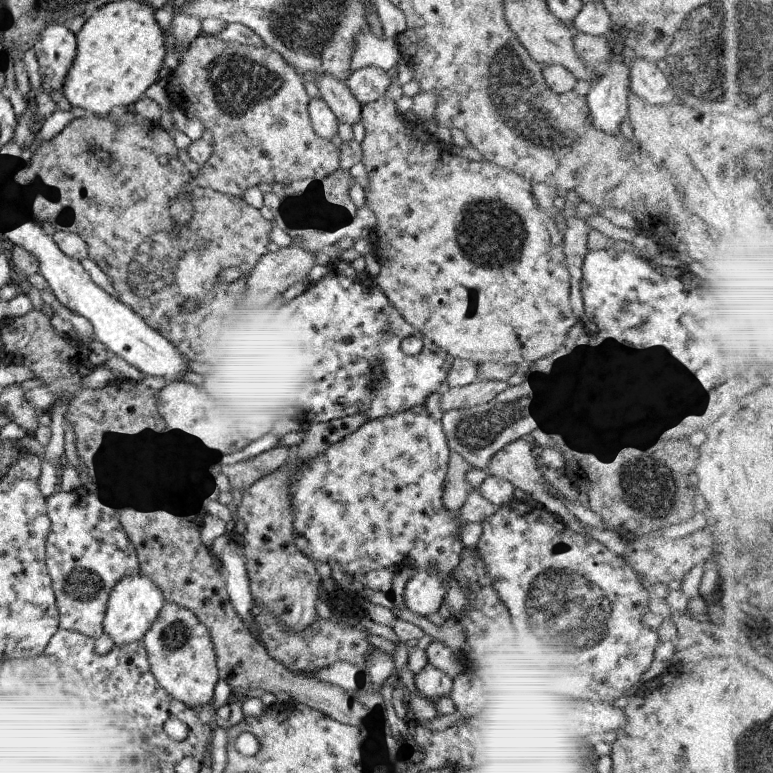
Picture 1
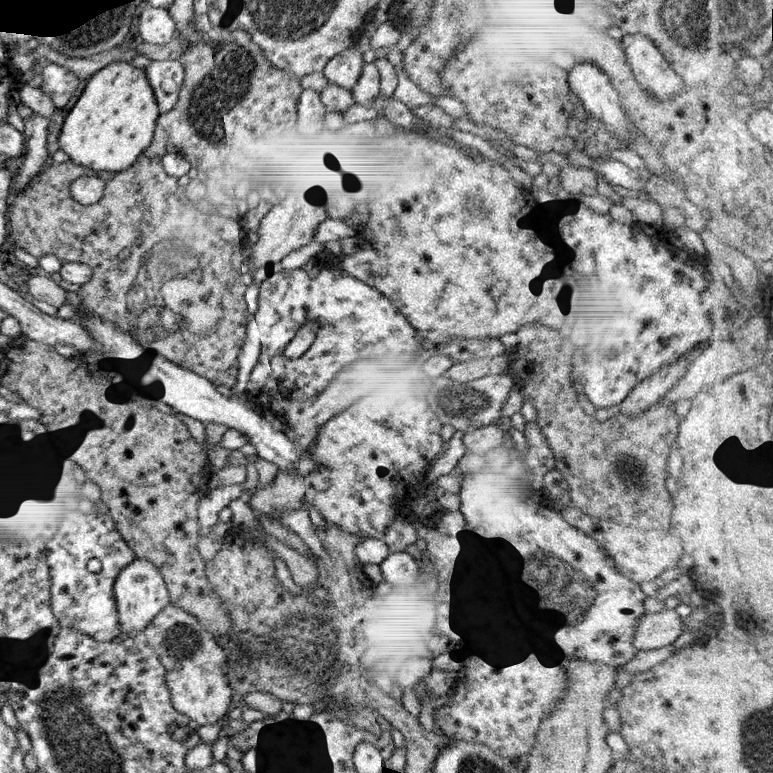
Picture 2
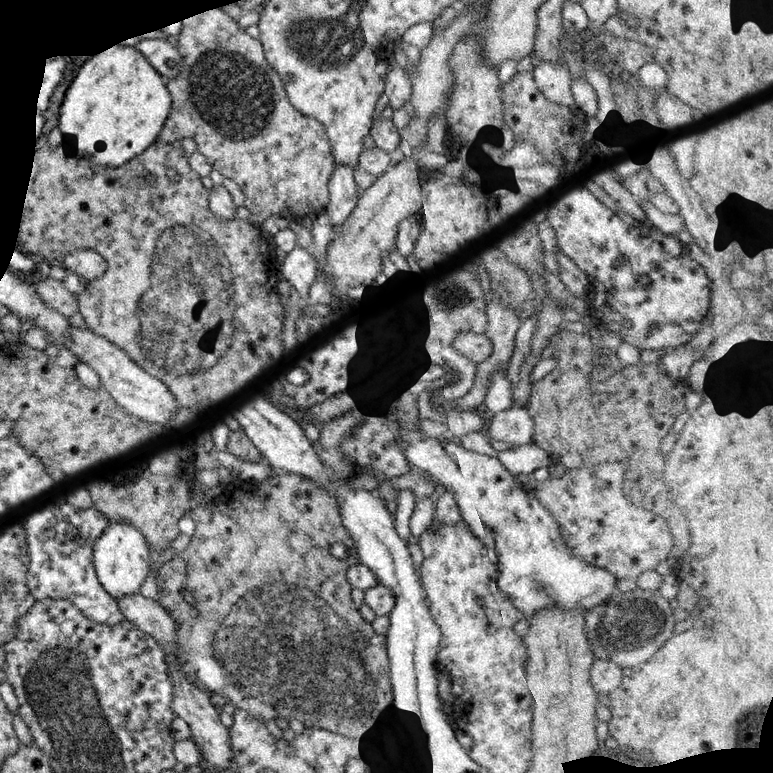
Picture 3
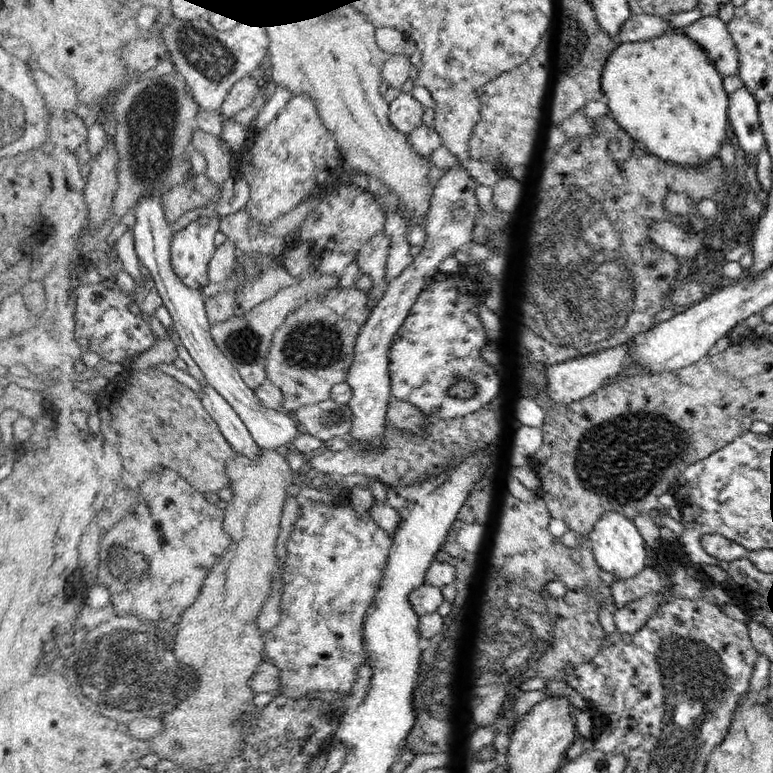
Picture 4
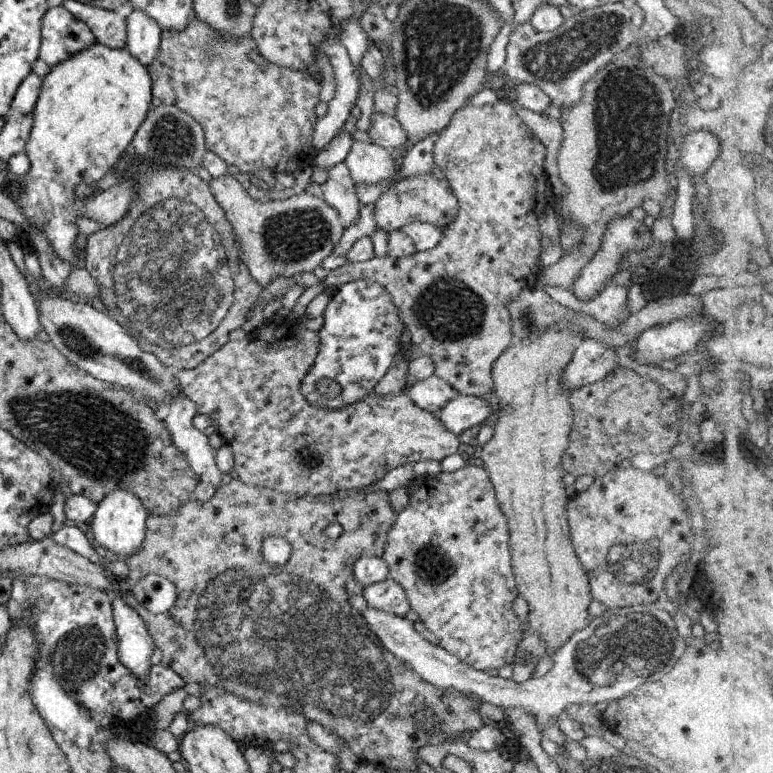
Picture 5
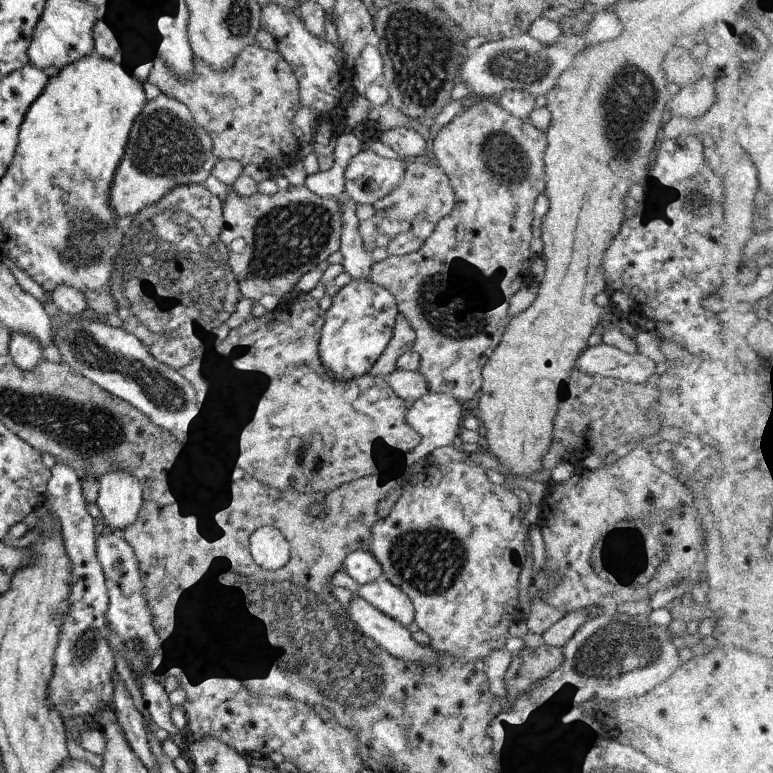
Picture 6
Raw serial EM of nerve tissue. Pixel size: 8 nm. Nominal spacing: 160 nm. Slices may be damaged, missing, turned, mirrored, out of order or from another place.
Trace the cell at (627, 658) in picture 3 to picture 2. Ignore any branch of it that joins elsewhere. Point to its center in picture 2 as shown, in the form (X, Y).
(657, 630)

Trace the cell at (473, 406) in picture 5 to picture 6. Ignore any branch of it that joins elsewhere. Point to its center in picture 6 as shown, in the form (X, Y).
(436, 417)

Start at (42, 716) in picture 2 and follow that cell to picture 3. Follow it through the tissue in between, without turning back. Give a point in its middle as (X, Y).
(96, 699)

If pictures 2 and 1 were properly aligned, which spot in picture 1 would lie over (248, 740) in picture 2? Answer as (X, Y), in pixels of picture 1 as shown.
(238, 737)

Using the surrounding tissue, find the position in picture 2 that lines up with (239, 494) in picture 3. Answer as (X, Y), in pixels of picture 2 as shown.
(252, 513)

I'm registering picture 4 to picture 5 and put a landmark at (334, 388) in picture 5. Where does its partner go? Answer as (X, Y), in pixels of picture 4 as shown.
(454, 386)

